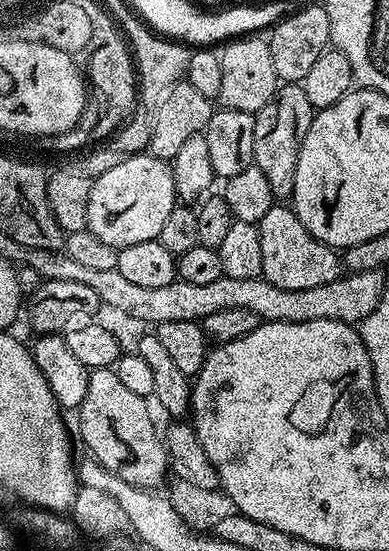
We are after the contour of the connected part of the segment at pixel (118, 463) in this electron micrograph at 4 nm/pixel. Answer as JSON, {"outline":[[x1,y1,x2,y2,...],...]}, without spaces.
{"outline":[[93,368,89,371,89,386,85,389,85,398,77,409,79,416,79,436,88,448,90,459,95,460,114,476,120,476,126,484,135,488,155,490,160,487,166,476,169,476,167,463,167,445,164,444,160,429,155,429,155,420,147,409,148,401,142,396,132,394,117,378,114,368]]}

